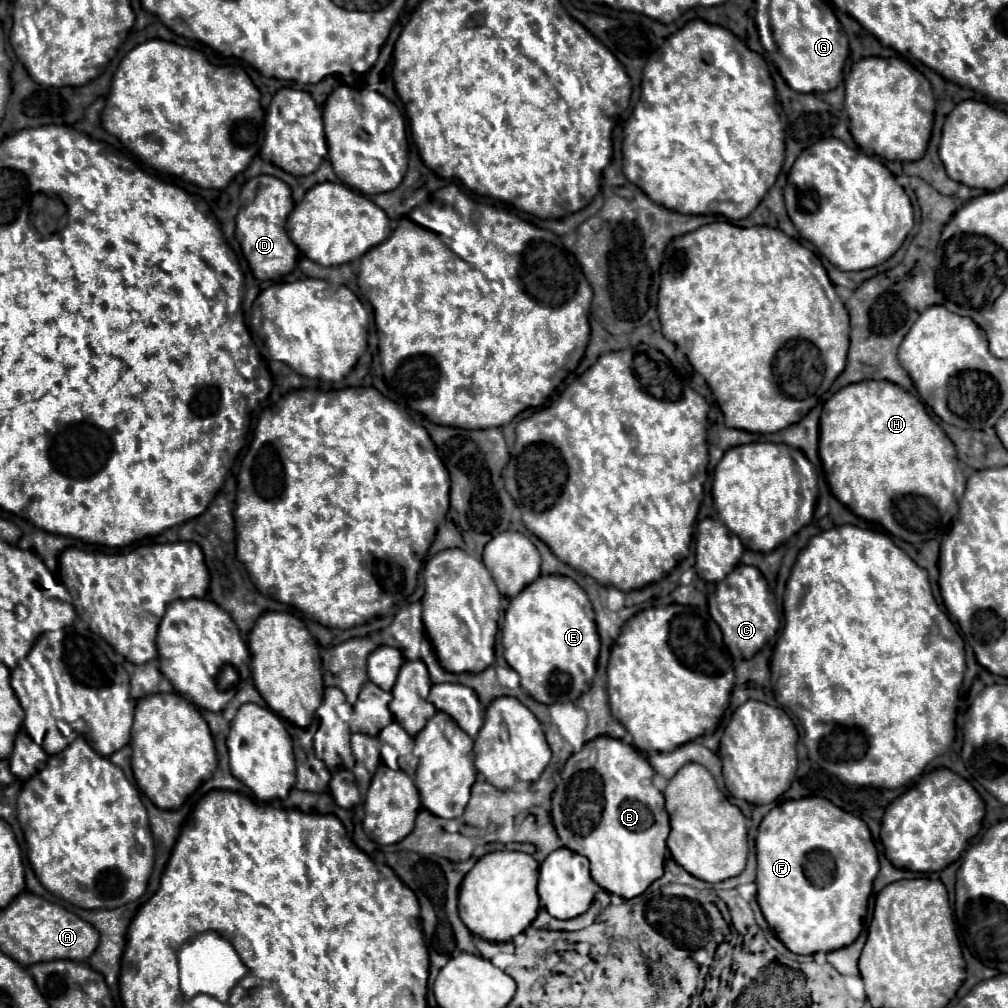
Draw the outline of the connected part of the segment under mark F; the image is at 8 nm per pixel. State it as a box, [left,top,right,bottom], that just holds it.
[757,797,880,955]

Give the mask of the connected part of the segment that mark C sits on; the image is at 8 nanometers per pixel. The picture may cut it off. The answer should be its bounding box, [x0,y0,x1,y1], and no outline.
[708,565,781,659]

